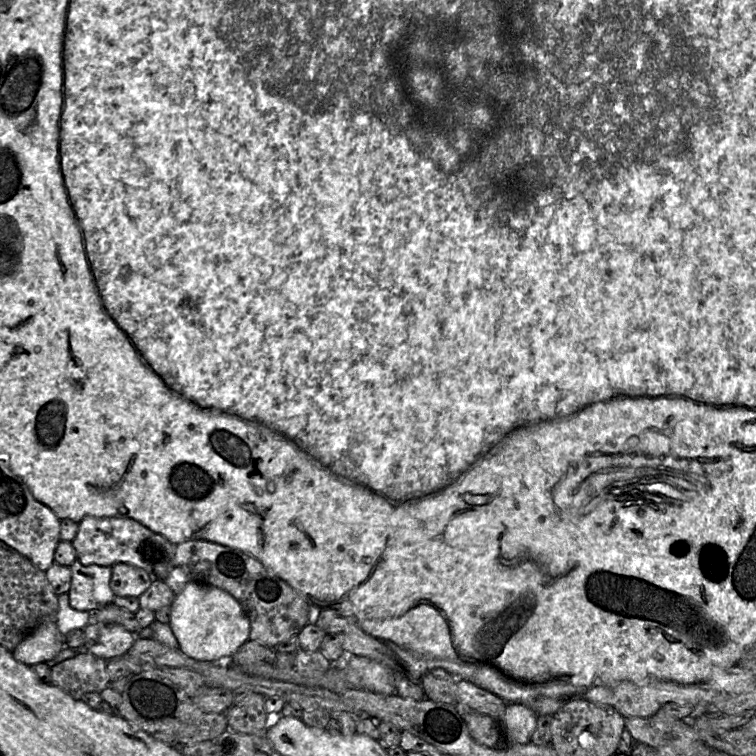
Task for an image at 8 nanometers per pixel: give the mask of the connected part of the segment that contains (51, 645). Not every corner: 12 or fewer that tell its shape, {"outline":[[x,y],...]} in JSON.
{"outline":[[55,619],[40,622],[12,651],[29,667],[64,647]]}

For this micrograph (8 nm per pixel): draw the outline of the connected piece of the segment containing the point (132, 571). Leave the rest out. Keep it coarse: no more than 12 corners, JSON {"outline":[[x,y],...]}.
{"outline":[[111,566],[115,596],[141,596],[153,582],[145,569]]}

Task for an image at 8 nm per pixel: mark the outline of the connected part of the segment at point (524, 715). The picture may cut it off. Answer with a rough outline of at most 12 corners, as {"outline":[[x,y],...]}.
{"outline":[[507,704],[500,722],[509,744],[528,744],[537,715]]}

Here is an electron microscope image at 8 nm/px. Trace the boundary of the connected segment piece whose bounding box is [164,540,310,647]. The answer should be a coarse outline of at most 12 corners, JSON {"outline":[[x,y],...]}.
{"outline":[[219,543],[176,545],[164,582],[228,592],[249,640],[298,635],[310,603],[253,556]]}

